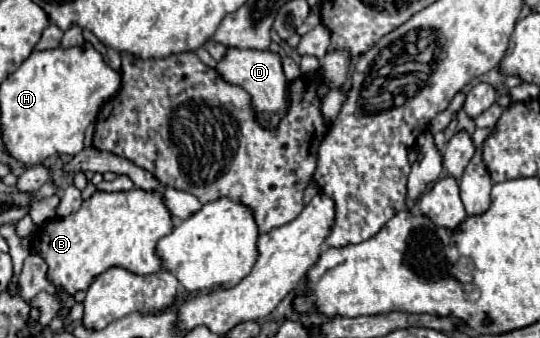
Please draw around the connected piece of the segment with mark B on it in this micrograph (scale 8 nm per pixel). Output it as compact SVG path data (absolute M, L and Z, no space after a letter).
M141 189L121 191L121 193L105 193L97 191L91 199L83 201L77 213L67 217L57 217L47 221L35 231L35 239L31 239L31 249L45 259L47 263L47 279L53 283L57 291L65 291L67 295L75 295L79 291L87 291L95 277L105 273L111 267L123 267L135 275L151 275L161 269L161 259L155 255L155 245L161 237L171 233L171 213L167 211L163 197L159 193L147 193Z

